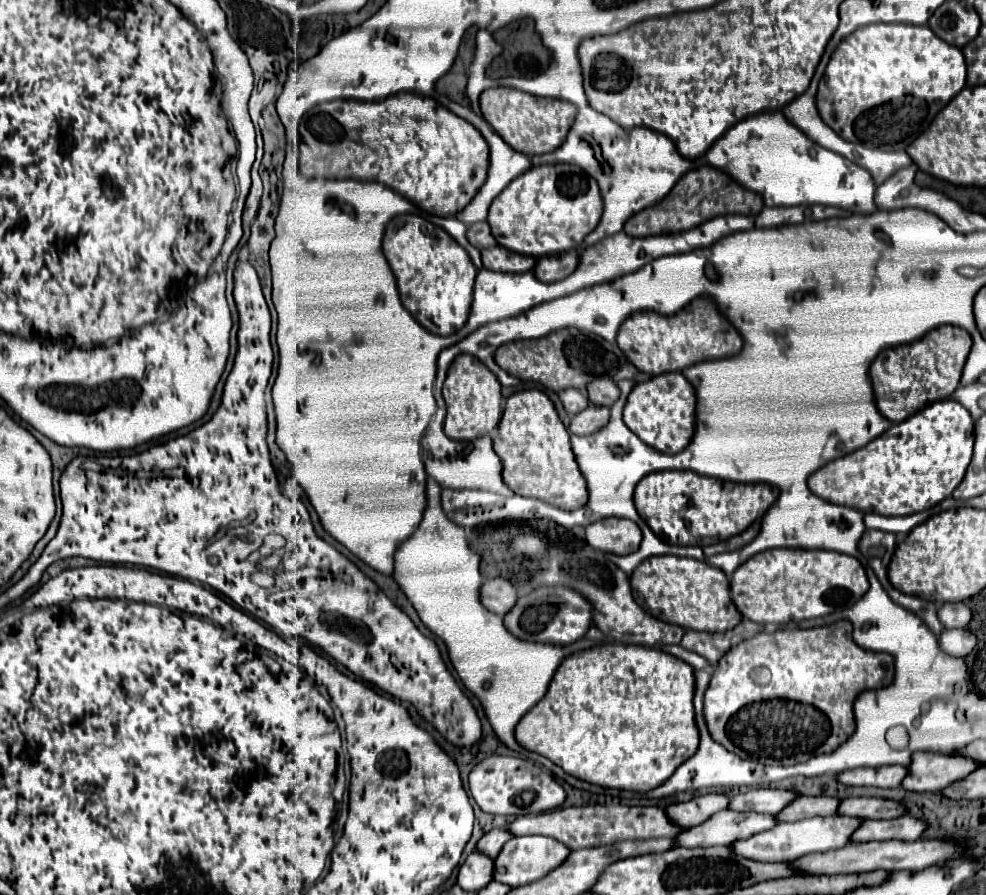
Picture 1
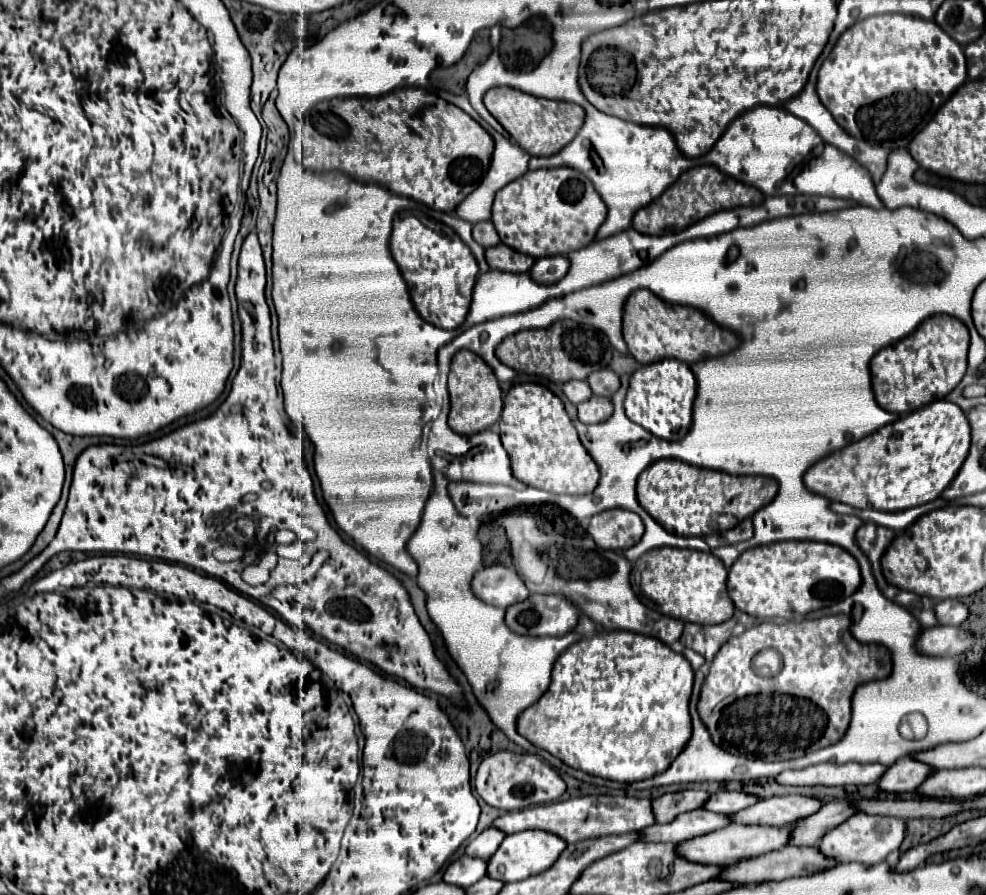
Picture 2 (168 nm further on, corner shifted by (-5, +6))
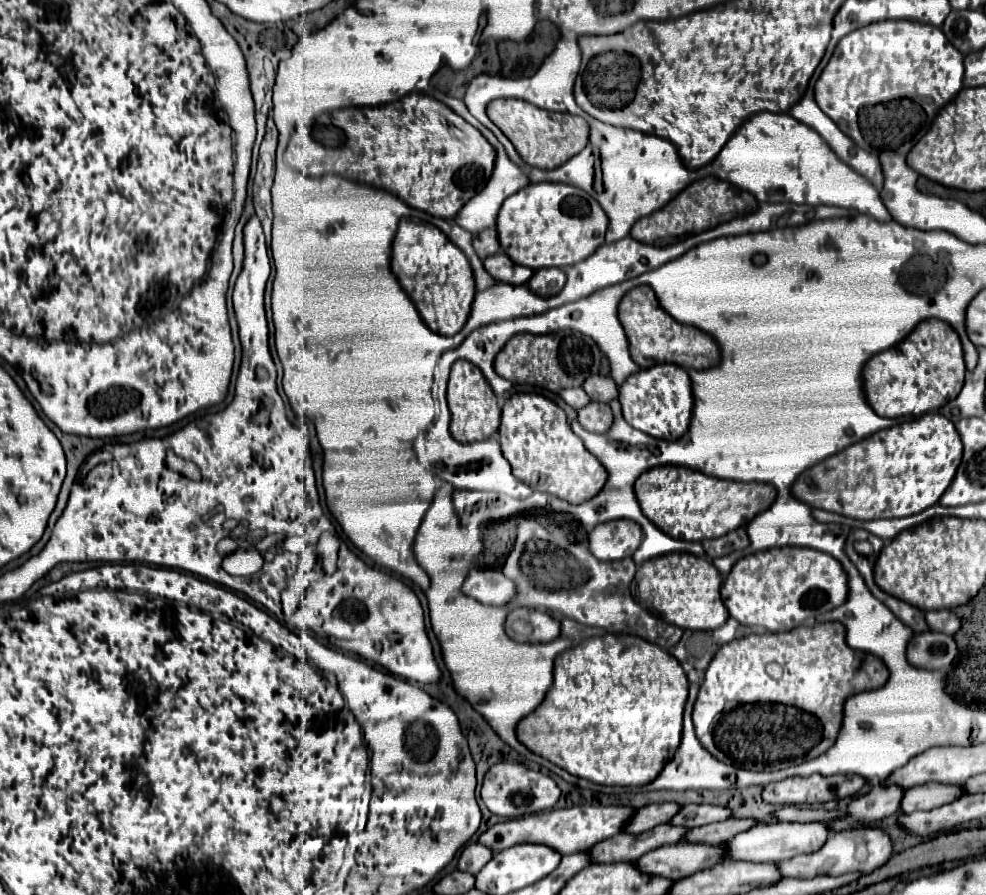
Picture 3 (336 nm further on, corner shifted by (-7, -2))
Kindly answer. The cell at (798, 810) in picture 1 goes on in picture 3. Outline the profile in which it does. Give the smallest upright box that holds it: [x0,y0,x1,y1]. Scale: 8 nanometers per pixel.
[681,819,755,845]

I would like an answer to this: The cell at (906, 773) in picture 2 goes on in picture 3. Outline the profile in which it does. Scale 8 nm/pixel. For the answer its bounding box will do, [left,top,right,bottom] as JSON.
[847,785,903,823]

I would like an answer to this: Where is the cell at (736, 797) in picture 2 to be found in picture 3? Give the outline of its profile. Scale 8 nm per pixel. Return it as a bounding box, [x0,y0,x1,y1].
[671,805,731,827]

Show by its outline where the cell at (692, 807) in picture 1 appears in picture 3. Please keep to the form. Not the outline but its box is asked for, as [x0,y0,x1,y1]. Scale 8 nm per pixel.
[623,803,679,835]

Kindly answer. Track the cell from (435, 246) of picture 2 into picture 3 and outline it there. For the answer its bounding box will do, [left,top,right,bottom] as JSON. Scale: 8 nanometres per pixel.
[391,217,475,335]

